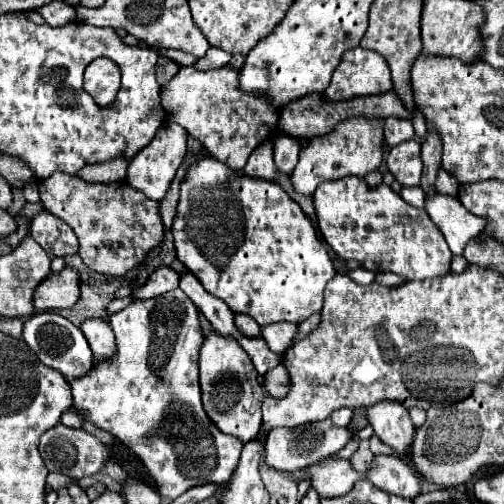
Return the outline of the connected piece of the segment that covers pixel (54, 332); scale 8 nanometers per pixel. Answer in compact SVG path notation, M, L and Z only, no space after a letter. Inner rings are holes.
M45 311L45 313L31 315L25 321L25 327L23 327L23 339L37 353L37 357L41 359L41 363L45 363L47 367L53 367L53 369L61 371L69 381L85 377L93 369L93 365L95 365L91 349L87 345L85 335L81 333L81 329L75 327L65 317L61 317L59 313Z

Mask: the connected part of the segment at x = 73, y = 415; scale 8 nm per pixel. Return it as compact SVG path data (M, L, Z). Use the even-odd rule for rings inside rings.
M75 409L65 411L65 417L61 419L61 423L69 425L69 427L81 427L81 425L83 425L83 421L85 421L85 417L83 417L79 411L75 411Z

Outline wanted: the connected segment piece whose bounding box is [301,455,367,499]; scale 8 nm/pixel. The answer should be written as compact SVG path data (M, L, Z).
M337 455L323 457L323 461L315 461L305 467L301 473L309 477L311 487L319 493L321 499L347 495L359 479L367 479L367 473L355 471L349 459L341 459Z

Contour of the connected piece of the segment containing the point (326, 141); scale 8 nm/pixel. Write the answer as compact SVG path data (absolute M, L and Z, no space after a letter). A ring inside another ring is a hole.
M351 119L345 123L339 123L335 131L331 131L331 135L323 135L323 137L315 137L311 141L311 145L307 145L307 149L301 151L299 155L299 163L293 171L293 189L299 195L313 195L313 191L323 183L323 181L333 181L333 179L341 179L347 175L367 175L375 169L379 169L381 165L381 157L383 157L383 121L381 119Z

